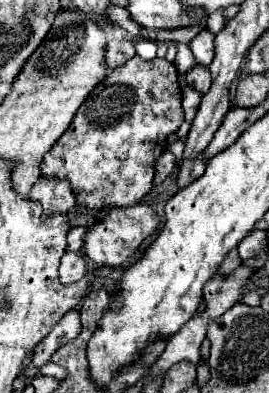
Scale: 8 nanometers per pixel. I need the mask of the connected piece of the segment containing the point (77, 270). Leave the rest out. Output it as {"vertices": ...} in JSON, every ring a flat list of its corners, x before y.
{"vertices":[[66,251,62,261,60,261,60,281,66,283,74,283,78,279,82,279,86,273,86,261,80,253,70,253]]}

